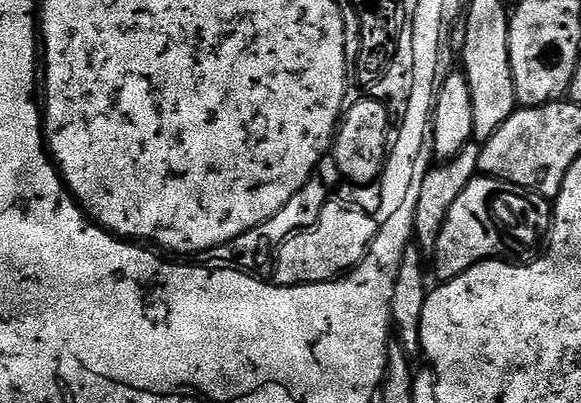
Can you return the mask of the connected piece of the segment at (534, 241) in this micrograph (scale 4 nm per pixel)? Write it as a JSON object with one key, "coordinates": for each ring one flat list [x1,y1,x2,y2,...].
{"coordinates":[[475,178,459,193,451,213,447,213,447,221,443,221,435,252,438,280,453,279,484,259,505,256,513,261,532,261,546,246,552,229,550,200,539,192,502,179]]}

